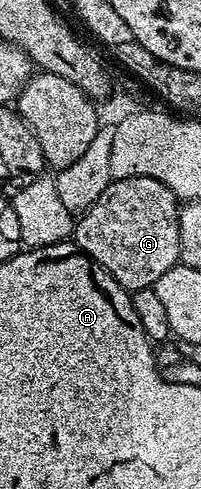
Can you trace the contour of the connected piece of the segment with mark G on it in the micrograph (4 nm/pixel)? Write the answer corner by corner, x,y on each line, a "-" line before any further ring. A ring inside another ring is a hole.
149,176
113,180
106,190
75,221
74,243
98,266
102,266
128,293
155,286
180,259
180,210
176,195

